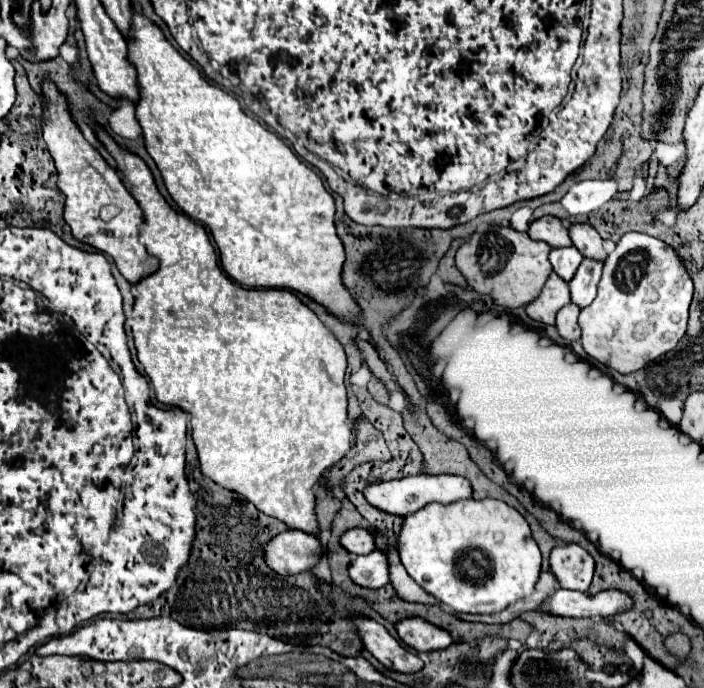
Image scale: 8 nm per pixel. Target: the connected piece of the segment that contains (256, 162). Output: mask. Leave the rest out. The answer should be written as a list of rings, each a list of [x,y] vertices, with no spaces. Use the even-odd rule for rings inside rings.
[[[132,8],[132,24],[130,24],[130,30],[126,36],[126,44],[128,44],[128,62],[136,68],[138,94],[140,94],[140,98],[136,102],[136,120],[142,128],[142,138],[144,138],[146,150],[152,156],[152,160],[156,162],[156,166],[164,178],[166,190],[170,192],[170,196],[178,204],[178,208],[190,220],[204,224],[204,228],[214,238],[214,242],[220,250],[222,268],[236,282],[240,282],[244,286],[250,286],[250,288],[290,288],[290,290],[296,290],[296,292],[302,292],[302,294],[314,298],[316,302],[326,306],[332,314],[346,316],[346,318],[354,320],[356,318],[356,302],[352,300],[352,296],[348,296],[348,290],[342,286],[342,280],[340,280],[340,270],[344,264],[344,248],[342,248],[342,242],[336,236],[336,228],[334,228],[334,198],[324,188],[320,176],[314,170],[310,170],[274,132],[266,130],[258,120],[246,116],[234,96],[230,96],[228,92],[224,92],[216,84],[210,84],[208,80],[204,80],[204,76],[188,60],[184,60],[180,56],[180,52],[166,40],[162,28],[158,24],[154,24],[150,18],[146,18],[144,14],[140,14],[136,8]]]

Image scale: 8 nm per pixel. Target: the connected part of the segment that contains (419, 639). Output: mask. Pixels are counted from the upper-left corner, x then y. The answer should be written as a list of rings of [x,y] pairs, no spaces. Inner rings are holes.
[[[406,616],[404,620],[398,620],[396,632],[404,640],[404,644],[408,644],[420,652],[440,650],[440,648],[446,648],[448,644],[452,644],[452,636],[444,628],[424,620],[420,616]]]

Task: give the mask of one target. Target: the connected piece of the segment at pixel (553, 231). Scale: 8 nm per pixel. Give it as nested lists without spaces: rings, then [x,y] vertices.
[[[542,216],[538,220],[534,220],[528,228],[528,236],[532,240],[542,240],[546,244],[550,244],[552,248],[564,248],[564,246],[572,246],[570,236],[568,236],[568,228],[562,226],[562,222],[556,216]]]

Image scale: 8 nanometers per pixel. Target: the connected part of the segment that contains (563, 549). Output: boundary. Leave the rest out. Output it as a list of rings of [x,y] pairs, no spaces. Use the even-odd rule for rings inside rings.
[[[558,544],[550,554],[550,570],[556,574],[560,588],[586,592],[594,574],[594,558],[578,544]]]

